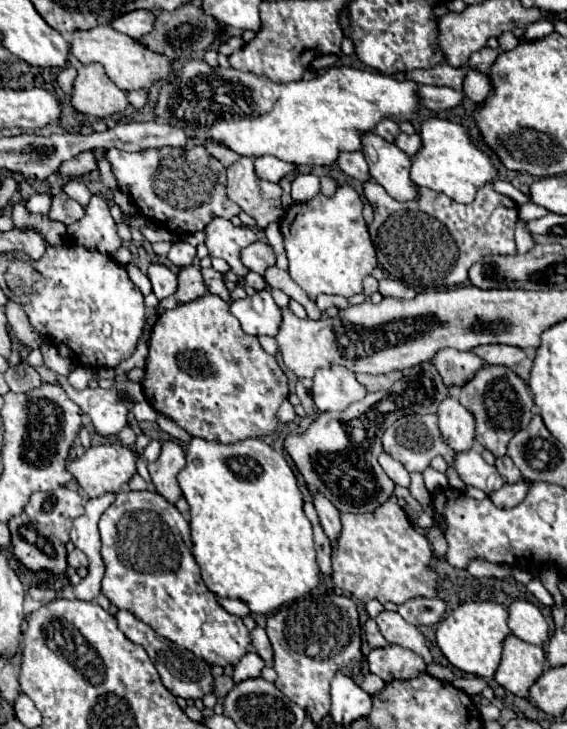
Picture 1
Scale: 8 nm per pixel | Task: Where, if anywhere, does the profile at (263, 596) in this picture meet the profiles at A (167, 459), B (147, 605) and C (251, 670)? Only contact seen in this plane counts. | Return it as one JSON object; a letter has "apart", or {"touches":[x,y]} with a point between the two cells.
{"A":{"touches":[180,470]},"B":{"touches":[196,560]},"C":"apart"}

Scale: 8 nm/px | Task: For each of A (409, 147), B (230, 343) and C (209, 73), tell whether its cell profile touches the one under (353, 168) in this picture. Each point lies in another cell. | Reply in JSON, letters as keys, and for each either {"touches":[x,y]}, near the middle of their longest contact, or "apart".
{"A":"apart","B":"apart","C":{"touches":[346,150]}}

